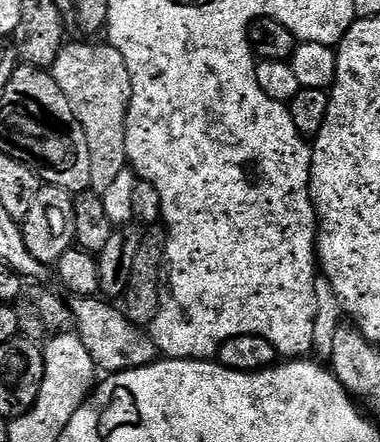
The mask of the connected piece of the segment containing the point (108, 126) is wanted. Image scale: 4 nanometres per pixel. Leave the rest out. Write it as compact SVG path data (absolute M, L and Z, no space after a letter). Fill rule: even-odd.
M83 42L87 44L71 44L64 43L61 54L57 54L57 62L49 70L51 76L57 82L57 86L61 86L61 94L65 94L65 98L69 98L69 106L73 106L73 114L77 118L77 122L81 122L81 130L85 130L85 142L89 142L89 178L91 179L90 191L102 194L108 190L109 186L121 175L122 171L129 168L127 162L127 151L125 150L125 130L127 129L127 111L129 110L129 102L131 101L131 79L129 78L129 66L125 66L125 58L121 58L121 54L116 48L111 47L110 43L91 44L95 42Z

